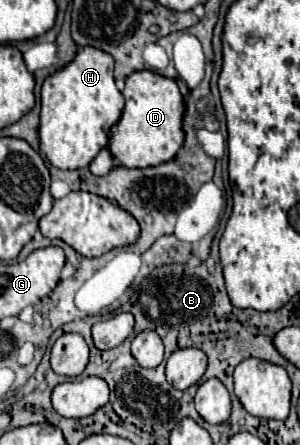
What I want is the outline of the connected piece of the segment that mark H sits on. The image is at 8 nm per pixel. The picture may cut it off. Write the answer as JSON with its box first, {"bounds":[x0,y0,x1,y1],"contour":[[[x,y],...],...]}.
{"bounds":[40,47,124,169],"contour":[[[82,47],[70,65],[44,81],[40,101],[40,151],[58,169],[88,167],[108,147],[110,129],[124,109],[124,97],[114,83],[114,59],[100,49]]]}

